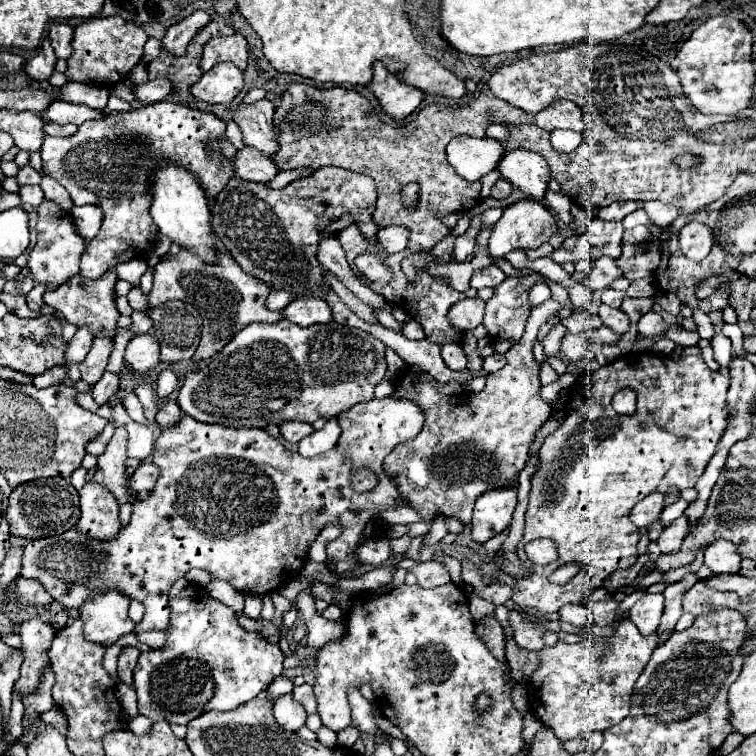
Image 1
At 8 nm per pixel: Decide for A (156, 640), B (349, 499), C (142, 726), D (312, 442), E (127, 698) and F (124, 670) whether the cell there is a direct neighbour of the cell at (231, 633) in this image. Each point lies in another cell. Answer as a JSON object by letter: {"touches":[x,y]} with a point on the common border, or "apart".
{"A":{"touches":[162,645]},"B":{"touches":[168,602]},"C":{"touches":[146,717]},"D":"apart","E":{"touches":[136,699]},"F":{"touches":[134,667]}}

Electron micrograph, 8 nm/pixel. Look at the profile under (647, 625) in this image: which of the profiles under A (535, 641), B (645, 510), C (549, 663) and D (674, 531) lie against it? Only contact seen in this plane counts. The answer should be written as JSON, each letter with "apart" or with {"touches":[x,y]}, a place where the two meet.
{"A":"apart","B":"apart","C":{"touches":[638,629]},"D":"apart"}

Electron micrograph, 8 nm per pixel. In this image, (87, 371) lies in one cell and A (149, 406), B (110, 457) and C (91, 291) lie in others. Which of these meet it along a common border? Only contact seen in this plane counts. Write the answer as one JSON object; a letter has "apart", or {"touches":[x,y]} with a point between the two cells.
{"A":"apart","B":"apart","C":{"touches":[104,336]}}

